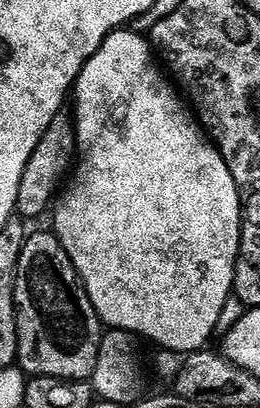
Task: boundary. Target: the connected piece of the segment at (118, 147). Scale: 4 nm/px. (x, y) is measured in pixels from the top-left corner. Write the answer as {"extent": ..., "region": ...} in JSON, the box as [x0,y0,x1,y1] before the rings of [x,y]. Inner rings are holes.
{"extent":[53,30,243,354],"region":[[[120,30],[107,36],[97,50],[97,54],[93,54],[93,58],[87,60],[87,65],[81,70],[79,79],[75,82],[73,123],[77,152],[81,160],[83,156],[83,164],[74,165],[73,175],[54,205],[53,231],[55,237],[61,242],[65,254],[69,254],[73,266],[79,271],[79,277],[83,279],[83,284],[87,287],[89,298],[100,320],[108,329],[129,332],[132,336],[142,338],[144,341],[152,340],[153,343],[159,344],[155,346],[169,352],[180,354],[197,352],[210,345],[207,343],[210,342],[211,335],[219,328],[221,310],[233,296],[235,259],[239,256],[239,238],[243,234],[243,205],[239,202],[239,187],[225,158],[215,147],[203,125],[193,115],[192,109],[177,91],[176,85],[166,75],[163,77],[159,73],[160,65],[153,55],[152,45],[144,37],[143,41],[137,33],[131,31]]]}

